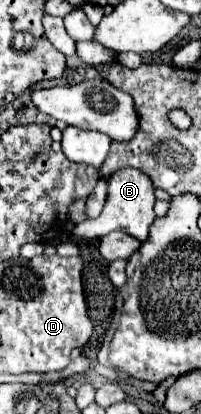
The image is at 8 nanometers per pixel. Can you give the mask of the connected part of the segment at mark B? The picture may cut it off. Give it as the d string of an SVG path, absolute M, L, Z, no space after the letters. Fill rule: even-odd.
M128 166L128 168L120 168L114 174L110 174L110 178L106 182L108 182L108 198L106 198L106 206L104 206L102 214L94 220L80 222L72 230L72 234L90 240L106 236L108 230L122 230L122 232L138 238L140 242L144 242L148 238L148 228L156 218L156 214L154 214L156 196L154 196L152 180L144 172Z

